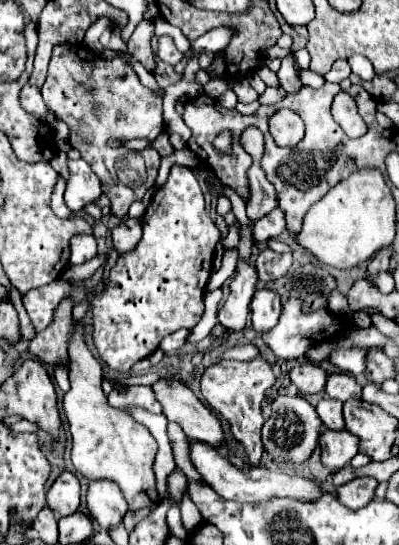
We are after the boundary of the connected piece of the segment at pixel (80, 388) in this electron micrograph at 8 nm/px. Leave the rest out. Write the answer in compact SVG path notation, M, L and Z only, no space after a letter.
M81 319L73 321L73 333L69 345L71 389L63 397L65 415L73 435L71 461L87 481L103 481L103 479L115 481L129 505L129 511L135 513L145 507L149 507L149 511L155 511L155 507L161 501L153 473L157 441L145 427L135 425L125 411L119 411L107 403L107 397L101 391L103 367L89 351L83 339L83 329L85 327Z

